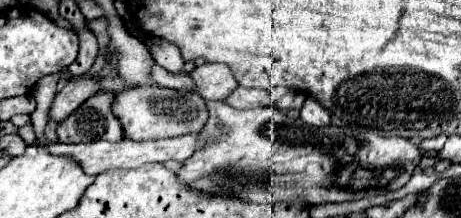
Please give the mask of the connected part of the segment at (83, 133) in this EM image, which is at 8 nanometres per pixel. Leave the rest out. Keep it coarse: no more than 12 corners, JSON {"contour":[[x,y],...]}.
{"contour":[[96,93],[58,123],[62,143],[122,141],[114,93]]}

